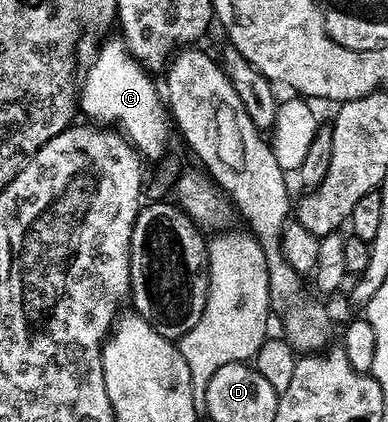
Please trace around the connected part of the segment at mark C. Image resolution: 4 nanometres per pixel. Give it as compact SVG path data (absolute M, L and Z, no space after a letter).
M122 39L107 40L100 46L95 61L88 66L87 77L84 80L82 77L77 92L77 108L82 115L84 112L88 116L84 116L88 121L114 126L131 141L140 157L155 162L168 151L169 112L160 89L158 92L147 76L150 76L148 69L128 54Z

